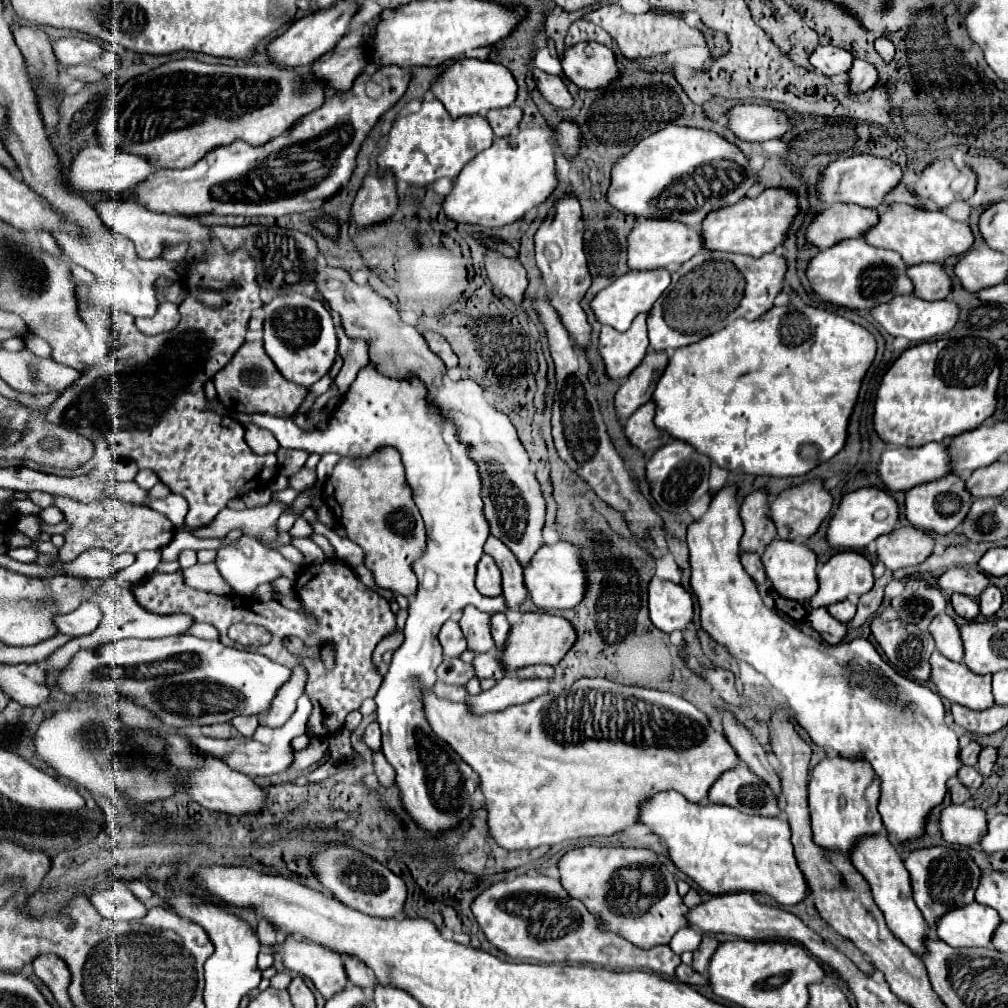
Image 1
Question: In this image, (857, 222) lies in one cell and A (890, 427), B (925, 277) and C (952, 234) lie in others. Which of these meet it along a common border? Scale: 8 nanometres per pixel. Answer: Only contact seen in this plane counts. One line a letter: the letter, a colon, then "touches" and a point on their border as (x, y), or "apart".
A: apart
B: apart
C: touches (872, 226)

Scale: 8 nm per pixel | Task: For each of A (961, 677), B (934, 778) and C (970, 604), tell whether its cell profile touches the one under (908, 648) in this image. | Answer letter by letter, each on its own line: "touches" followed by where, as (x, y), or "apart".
A: touches (930, 664)
B: touches (905, 676)
C: apart

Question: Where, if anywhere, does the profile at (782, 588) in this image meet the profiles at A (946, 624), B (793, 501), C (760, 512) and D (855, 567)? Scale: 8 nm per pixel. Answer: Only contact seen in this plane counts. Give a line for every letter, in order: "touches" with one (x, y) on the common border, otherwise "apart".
A: apart
B: touches (790, 540)
C: touches (767, 544)
D: touches (817, 582)

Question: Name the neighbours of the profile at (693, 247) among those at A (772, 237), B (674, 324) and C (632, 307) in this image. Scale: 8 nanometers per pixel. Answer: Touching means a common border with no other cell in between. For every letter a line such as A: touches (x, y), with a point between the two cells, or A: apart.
A: touches (703, 238)
B: touches (687, 260)
C: touches (652, 269)

